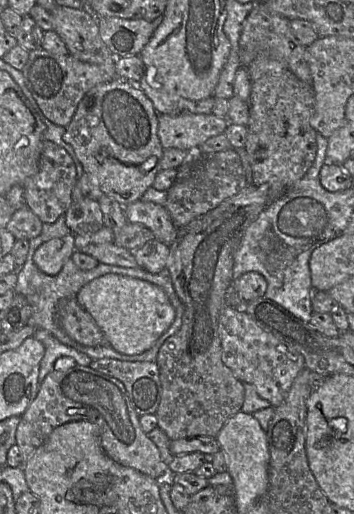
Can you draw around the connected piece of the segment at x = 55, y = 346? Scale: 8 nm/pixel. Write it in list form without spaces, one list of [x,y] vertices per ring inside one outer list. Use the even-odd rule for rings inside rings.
[[[36,329],[33,337],[41,342],[44,346],[45,353],[40,363],[39,369],[39,382],[41,383],[43,379],[50,372],[54,371],[54,364],[60,357],[70,357],[78,365],[88,366],[90,365],[92,359],[86,354],[75,350],[72,347],[64,345],[58,339],[56,339],[51,333],[44,329]]]

